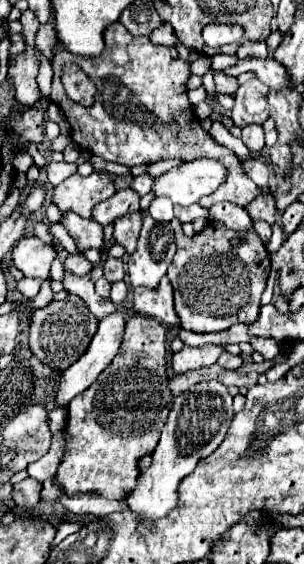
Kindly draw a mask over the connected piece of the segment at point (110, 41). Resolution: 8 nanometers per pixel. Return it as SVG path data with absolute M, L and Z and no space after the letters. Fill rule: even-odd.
M114 22L108 26L108 30L104 30L104 52L100 56L80 58L68 54L60 44L54 46L52 54L54 78L50 98L66 114L66 120L72 124L72 140L80 148L124 166L154 164L168 158L214 158L228 168L228 178L216 192L200 200L200 206L204 208L218 202L248 206L260 194L258 186L244 174L238 156L226 146L216 144L212 136L200 128L200 122L194 116L186 96L190 64L180 58L172 58L168 46L158 46L148 36L132 36L120 22ZM66 62L78 64L96 82L98 92L92 108L84 108L66 96L60 82L60 68Z

